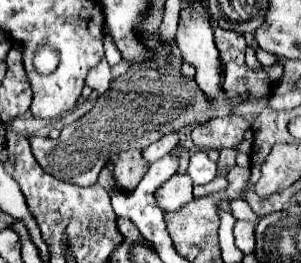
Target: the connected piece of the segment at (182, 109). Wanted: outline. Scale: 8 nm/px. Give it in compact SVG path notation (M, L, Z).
M105 57L87 73L85 83L99 95L103 93L89 113L65 125L57 139L29 137L31 153L37 163L49 175L75 185L95 185L107 161L115 161L117 155L123 151L121 147L125 147L129 151L121 153L115 161L115 177L121 187L131 191L149 169L149 165L141 157L141 151L137 149L147 149L163 135L177 133L191 123L203 123L213 117L227 117L239 105L227 99L223 87L219 89L219 95L215 99L209 99L195 79L187 79L183 75L163 75L157 69L149 69L147 65L131 67L127 73L111 81L111 67Z

